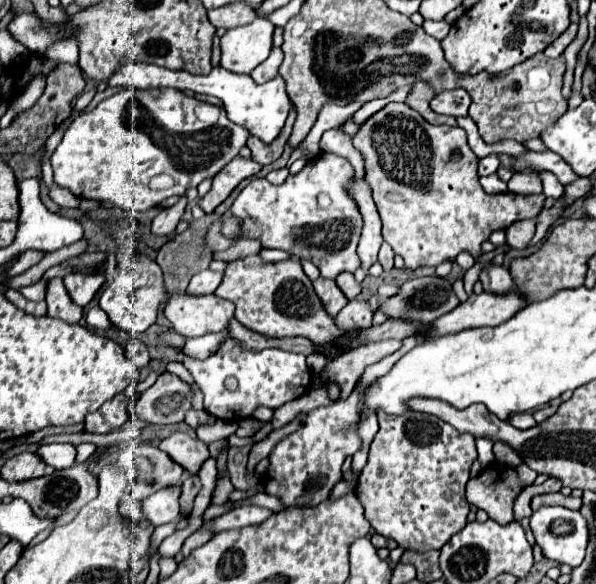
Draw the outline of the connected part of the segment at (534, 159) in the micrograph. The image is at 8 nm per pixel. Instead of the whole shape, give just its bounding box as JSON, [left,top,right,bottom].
[516,151,580,185]

